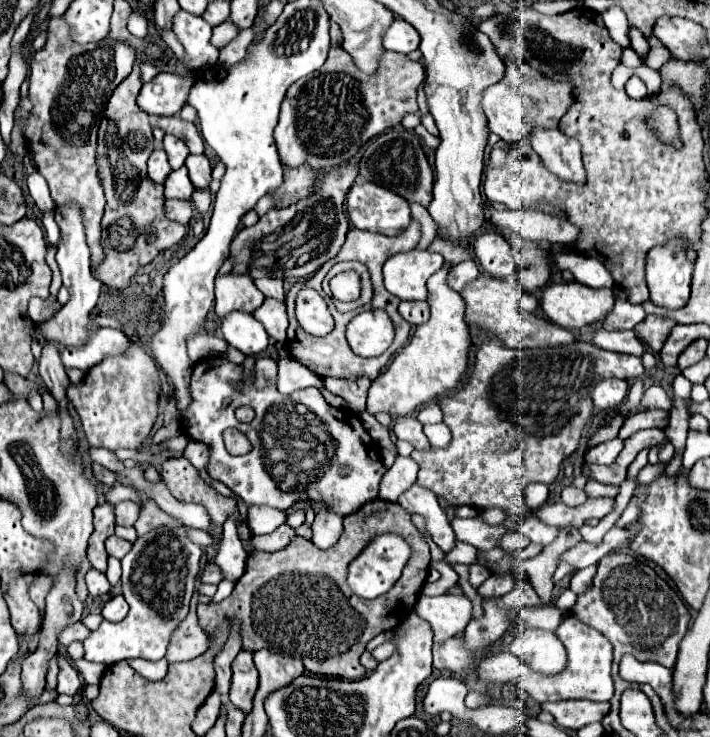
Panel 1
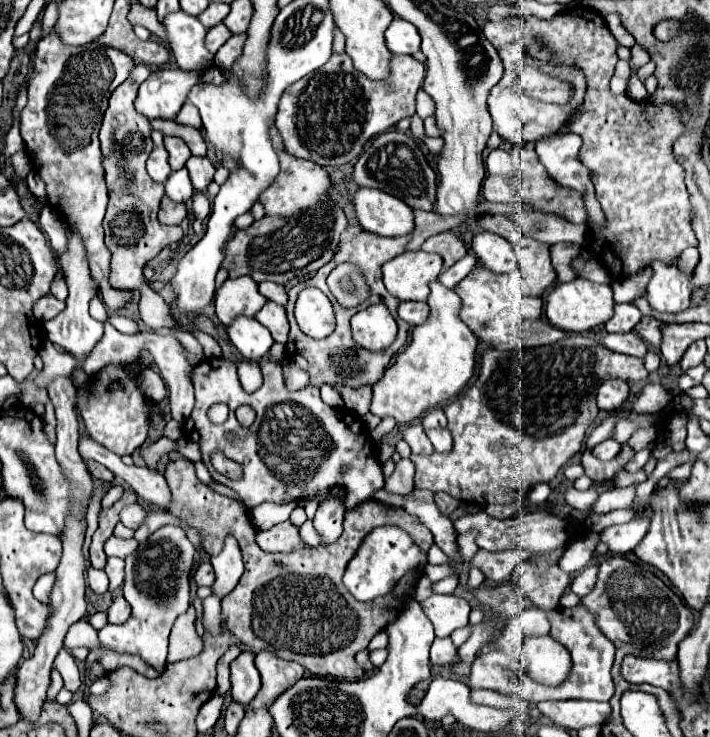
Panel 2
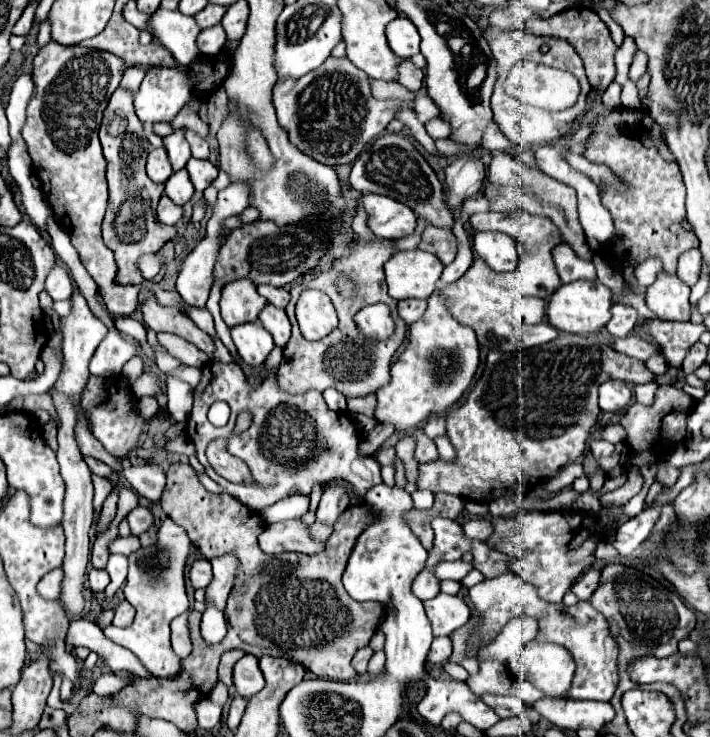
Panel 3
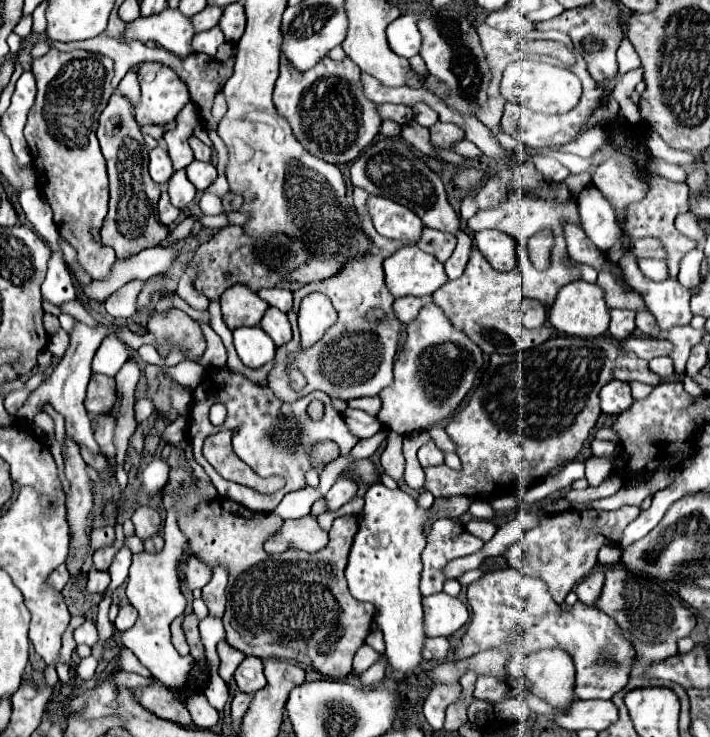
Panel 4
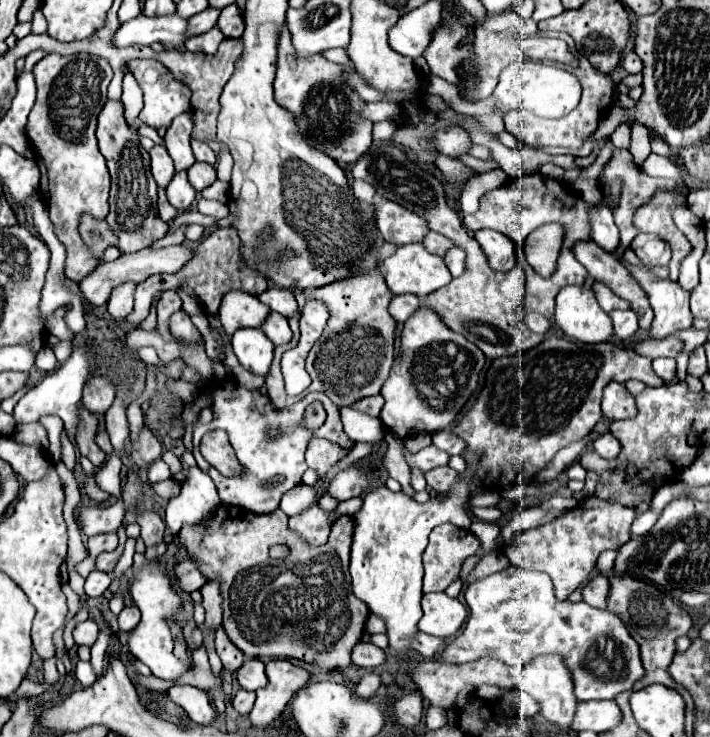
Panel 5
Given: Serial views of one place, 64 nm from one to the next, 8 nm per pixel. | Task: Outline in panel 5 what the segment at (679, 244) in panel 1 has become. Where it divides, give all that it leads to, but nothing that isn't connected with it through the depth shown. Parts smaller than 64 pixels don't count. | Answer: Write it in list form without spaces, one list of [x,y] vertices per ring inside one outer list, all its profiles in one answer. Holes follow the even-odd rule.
[[[624,262],[630,274],[636,278],[636,282],[644,288],[648,294],[648,300],[654,310],[654,322],[648,332],[650,338],[666,338],[678,330],[692,328],[692,314],[688,308],[690,292],[684,290],[678,282],[672,282],[670,278],[658,278],[650,270],[644,270],[640,266],[632,266]]]

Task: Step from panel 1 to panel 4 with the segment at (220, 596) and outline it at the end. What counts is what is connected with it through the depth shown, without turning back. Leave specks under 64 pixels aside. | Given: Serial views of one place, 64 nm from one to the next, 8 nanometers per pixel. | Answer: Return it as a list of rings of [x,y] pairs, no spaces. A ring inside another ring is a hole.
[[[202,620],[200,622],[200,638],[202,638],[202,644],[206,648],[206,658],[210,660],[210,672],[212,676],[218,674],[218,654],[216,654],[216,644],[218,640],[224,638],[224,626],[222,626],[222,620]]]

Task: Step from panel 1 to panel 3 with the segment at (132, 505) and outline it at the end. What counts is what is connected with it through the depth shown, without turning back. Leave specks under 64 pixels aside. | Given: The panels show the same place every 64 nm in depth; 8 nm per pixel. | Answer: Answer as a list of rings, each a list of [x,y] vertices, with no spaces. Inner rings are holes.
[[[136,506],[128,516],[126,520],[130,522],[130,528],[132,528],[132,534],[134,536],[140,536],[144,534],[146,530],[150,530],[154,526],[154,514],[150,512],[150,508],[144,508],[144,506]]]

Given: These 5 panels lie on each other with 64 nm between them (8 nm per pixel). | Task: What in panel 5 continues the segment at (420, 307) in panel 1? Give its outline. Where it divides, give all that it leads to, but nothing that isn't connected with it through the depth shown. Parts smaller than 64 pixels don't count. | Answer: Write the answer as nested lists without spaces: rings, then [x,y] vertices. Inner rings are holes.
[[[404,294],[404,296],[392,296],[392,304],[388,306],[392,318],[396,322],[406,322],[408,316],[420,306],[420,298],[412,296],[412,294]]]

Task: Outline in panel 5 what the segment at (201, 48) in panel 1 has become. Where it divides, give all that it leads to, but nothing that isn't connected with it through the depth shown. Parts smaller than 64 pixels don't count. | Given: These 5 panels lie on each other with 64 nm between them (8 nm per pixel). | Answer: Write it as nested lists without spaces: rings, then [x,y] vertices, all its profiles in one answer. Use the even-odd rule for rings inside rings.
[[[140,14],[138,18],[120,24],[120,28],[112,38],[112,44],[116,44],[116,48],[126,48],[132,44],[150,46],[154,42],[160,42],[166,48],[184,50],[186,20],[180,18],[178,14],[156,16],[156,18]]]

